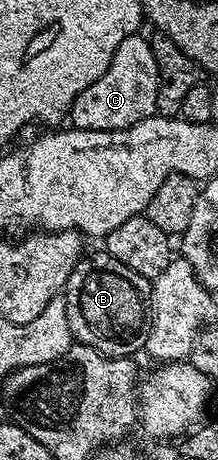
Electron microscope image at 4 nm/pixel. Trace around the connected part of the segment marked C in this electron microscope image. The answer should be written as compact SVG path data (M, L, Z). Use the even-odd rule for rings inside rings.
M140 33L127 34L115 48L111 64L95 84L88 86L71 107L72 125L78 130L129 130L144 118L157 114L157 93L161 87L161 69L157 66L151 42Z

